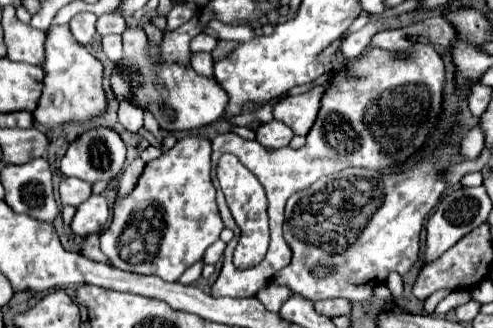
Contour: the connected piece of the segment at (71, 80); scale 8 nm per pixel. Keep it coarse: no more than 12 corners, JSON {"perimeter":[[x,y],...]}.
{"perimeter":[[47,29],[45,87],[33,117],[49,131],[105,115],[103,65]]}

